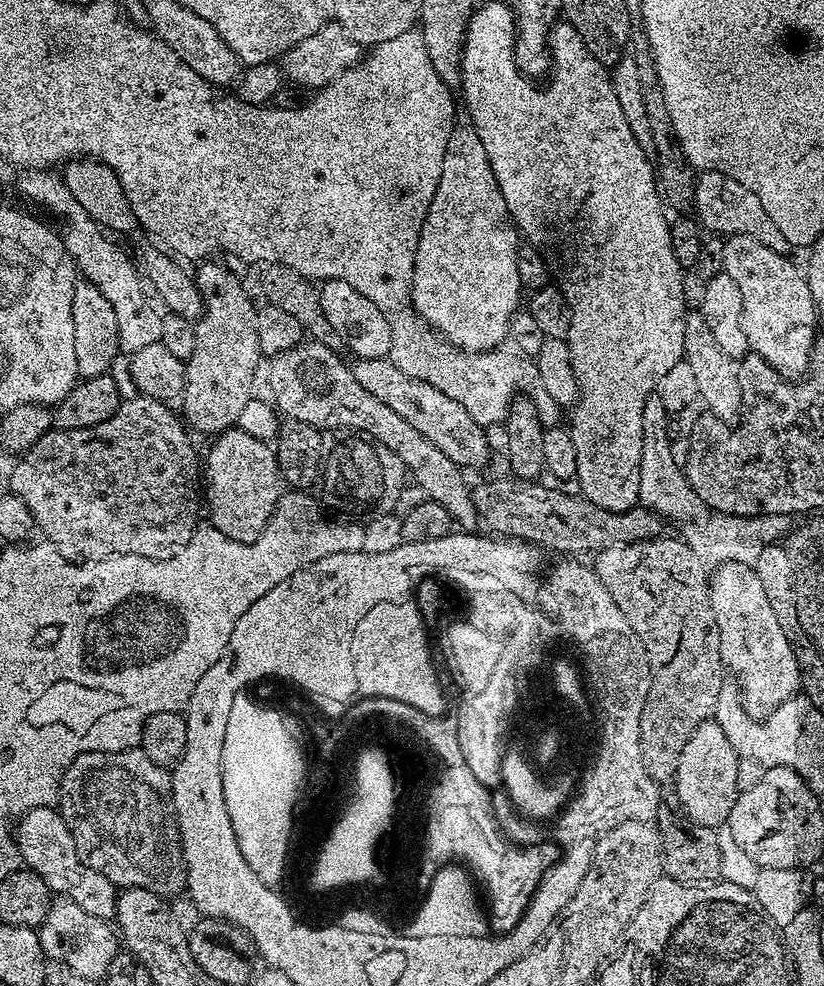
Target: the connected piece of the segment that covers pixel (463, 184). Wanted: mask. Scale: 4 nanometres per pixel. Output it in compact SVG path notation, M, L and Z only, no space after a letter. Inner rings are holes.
M471 126L453 127L448 133L446 154L438 190L422 222L418 250L412 271L412 307L420 319L435 330L452 347L461 352L490 352L509 339L512 321L522 308L522 289L518 278L518 229L508 214L502 190L490 170L486 152Z

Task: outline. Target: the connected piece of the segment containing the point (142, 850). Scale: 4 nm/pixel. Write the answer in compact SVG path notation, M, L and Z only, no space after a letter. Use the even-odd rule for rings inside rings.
M139 746L135 748L127 748L125 752L83 752L78 758L74 758L74 762L69 766L62 779L60 779L60 795L58 797L58 811L62 819L66 822L66 826L70 830L70 834L74 838L74 846L76 847L76 855L80 857L82 863L90 870L100 872L110 883L125 888L145 888L161 898L169 898L168 896L176 896L185 891L186 874L178 863L178 852L168 841L168 824L164 821L164 804L166 808L166 797L170 792L170 780L166 775L165 769L156 768L154 762L150 762L150 758L146 758L146 754Z

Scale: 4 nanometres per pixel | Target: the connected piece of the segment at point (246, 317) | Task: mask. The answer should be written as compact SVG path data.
M204 262L199 265L200 268L196 274L194 272L194 281L197 290L200 292L200 296L203 300L203 312L199 316L199 319L195 321L194 327L196 329L196 345L194 346L194 354L190 354L190 358L184 366L184 390L182 393L182 401L184 400L184 412L182 411L182 420L189 429L192 428L196 432L212 432L211 434L219 434L227 432L229 428L233 427L237 423L239 416L242 414L242 410L245 409L246 404L254 397L254 391L252 387L256 384L256 367L259 366L260 360L262 361L262 353L260 350L260 339L258 338L258 326L256 325L256 309L257 305L252 304L250 297L244 293L244 288L240 285L240 280L231 272L228 268L223 268L220 264L208 264L212 262Z

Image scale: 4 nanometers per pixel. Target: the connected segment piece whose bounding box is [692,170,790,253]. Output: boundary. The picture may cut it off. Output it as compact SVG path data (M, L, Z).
M711 170L701 171L694 180L692 203L699 227L704 230L709 228L712 231L709 233L719 234L724 238L729 236L754 238L754 242L762 242L762 246L770 246L770 250L775 252L789 251L790 245L786 242L786 238L782 238L778 226L768 217L766 210L762 210L762 202L758 202L758 194L746 190L746 186L734 182L734 178L726 174Z

